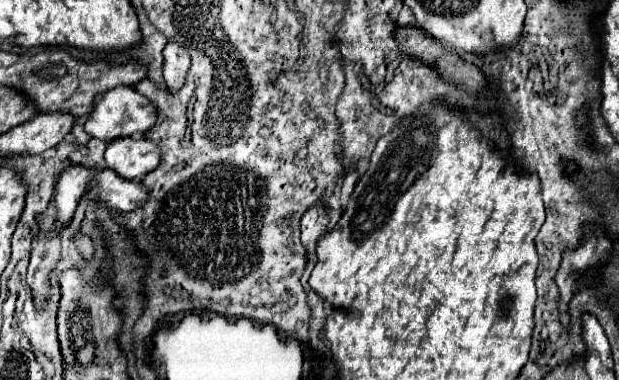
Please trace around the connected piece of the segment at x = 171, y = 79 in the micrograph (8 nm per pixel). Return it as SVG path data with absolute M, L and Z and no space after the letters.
M169 41L163 49L163 77L165 83L171 91L177 91L183 81L185 81L185 73L189 69L189 53L183 49L183 45L177 45L177 41Z

